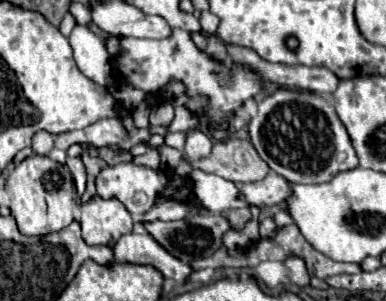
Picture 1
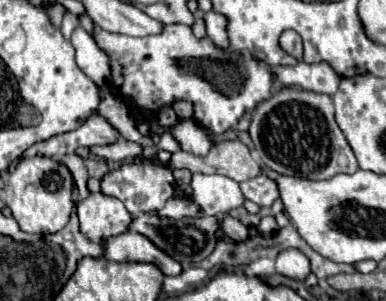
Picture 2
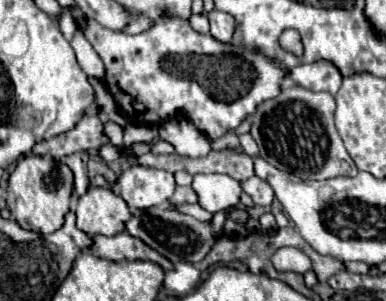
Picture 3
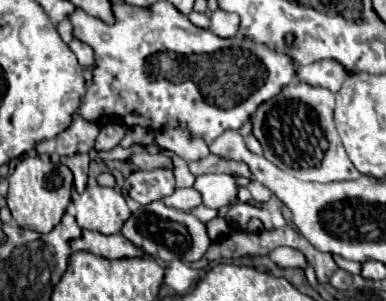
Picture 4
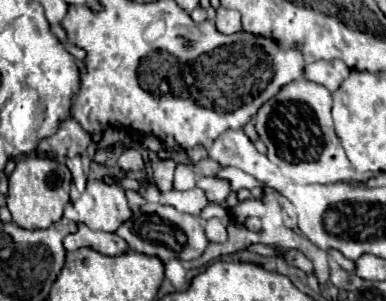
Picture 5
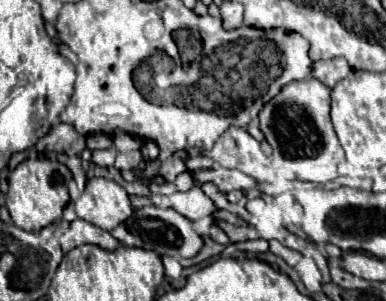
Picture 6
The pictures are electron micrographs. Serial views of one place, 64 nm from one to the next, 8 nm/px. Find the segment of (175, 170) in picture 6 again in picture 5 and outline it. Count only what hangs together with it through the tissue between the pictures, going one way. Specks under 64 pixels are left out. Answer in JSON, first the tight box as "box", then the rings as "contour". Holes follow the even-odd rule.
{"box":[154,158,176,190],"contour":[[[166,158],[166,160],[160,160],[156,166],[154,166],[154,188],[168,188],[172,190],[172,174],[174,174],[174,168],[176,168],[176,162],[172,158]]]}

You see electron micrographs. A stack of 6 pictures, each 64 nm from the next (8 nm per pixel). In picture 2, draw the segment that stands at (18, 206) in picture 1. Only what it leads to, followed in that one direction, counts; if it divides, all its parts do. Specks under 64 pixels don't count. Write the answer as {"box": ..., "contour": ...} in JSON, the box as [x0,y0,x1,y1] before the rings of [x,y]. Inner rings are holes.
{"box":[4,156,74,234],"contour":[[[46,156],[22,158],[16,164],[16,170],[10,174],[4,188],[6,206],[12,210],[12,216],[16,218],[18,226],[24,232],[32,234],[52,234],[68,224],[74,204],[72,190],[74,190],[74,178],[70,170],[64,164]]]}

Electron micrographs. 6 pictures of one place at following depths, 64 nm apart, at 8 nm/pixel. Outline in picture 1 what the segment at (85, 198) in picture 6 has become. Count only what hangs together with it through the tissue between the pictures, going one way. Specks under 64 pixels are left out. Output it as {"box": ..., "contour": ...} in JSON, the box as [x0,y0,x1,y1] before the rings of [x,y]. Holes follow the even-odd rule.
{"box":[82,196,132,246],"contour":[[[100,196],[90,198],[82,204],[82,238],[88,244],[112,246],[120,236],[132,232],[130,212],[120,200],[104,200]]]}

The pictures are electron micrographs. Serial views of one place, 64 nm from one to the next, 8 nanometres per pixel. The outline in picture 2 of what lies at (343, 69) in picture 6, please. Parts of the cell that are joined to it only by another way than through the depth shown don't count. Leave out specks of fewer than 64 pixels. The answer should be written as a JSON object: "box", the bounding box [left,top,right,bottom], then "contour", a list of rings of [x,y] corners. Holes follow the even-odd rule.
{"box":[272,62,340,96],"contour":[[[298,62],[296,66],[274,66],[272,72],[280,82],[288,86],[300,86],[304,90],[324,92],[330,96],[336,92],[340,84],[340,76],[334,72],[330,64],[324,62],[318,64]]]}

